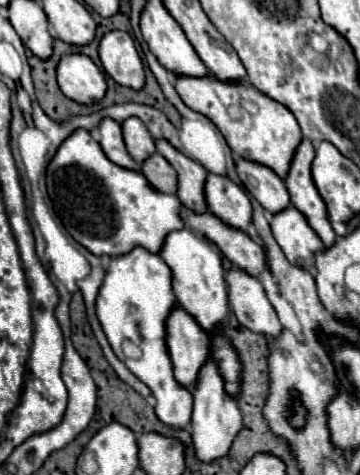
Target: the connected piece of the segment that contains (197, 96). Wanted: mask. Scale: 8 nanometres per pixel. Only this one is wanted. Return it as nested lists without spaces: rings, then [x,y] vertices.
[[[175,75],[173,79],[175,79],[175,89],[183,99],[183,103],[189,109],[209,117],[219,127],[219,131],[223,133],[227,145],[235,155],[267,165],[279,177],[287,175],[291,157],[303,135],[301,135],[301,127],[297,125],[297,119],[285,105],[261,93],[247,79],[219,81],[211,75],[205,77]]]

